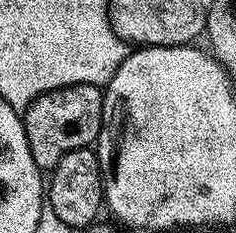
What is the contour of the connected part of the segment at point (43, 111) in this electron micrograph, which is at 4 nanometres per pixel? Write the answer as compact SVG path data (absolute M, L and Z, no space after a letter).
M80 83L43 93L31 106L25 108L23 118L27 145L31 145L31 157L35 157L35 165L42 172L52 172L53 167L59 165L63 157L67 157L67 153L96 144L103 121L104 100L101 87Z

